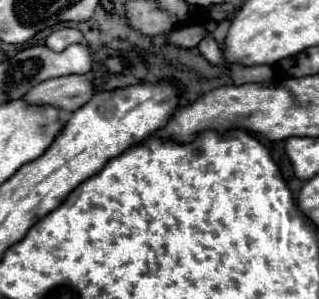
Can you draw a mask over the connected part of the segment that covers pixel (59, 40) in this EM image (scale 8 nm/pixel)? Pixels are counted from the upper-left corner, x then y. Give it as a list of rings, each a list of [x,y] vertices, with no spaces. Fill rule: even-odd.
[[[60,28],[60,30],[52,32],[46,38],[46,46],[56,50],[56,52],[62,52],[70,44],[84,44],[84,36],[82,36],[80,30],[76,30],[76,28]]]

